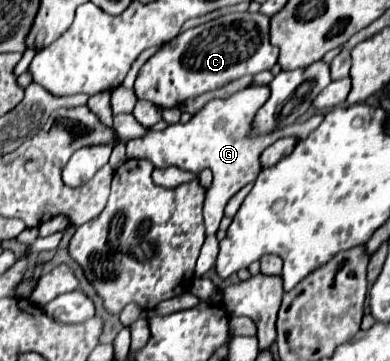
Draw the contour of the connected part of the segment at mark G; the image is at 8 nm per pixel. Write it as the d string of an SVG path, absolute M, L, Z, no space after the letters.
M249 85L227 99L213 99L201 111L197 111L187 123L171 125L163 131L147 133L143 137L131 139L127 143L127 157L149 159L155 167L175 165L179 169L199 173L203 169L213 171L213 185L207 189L203 206L204 226L207 235L215 235L223 219L227 201L243 189L247 183L253 183L261 173L261 153L279 137L308 137L323 121L322 115L314 115L304 123L291 123L279 131L267 135L251 135L251 123L257 109L267 101L269 85Z

